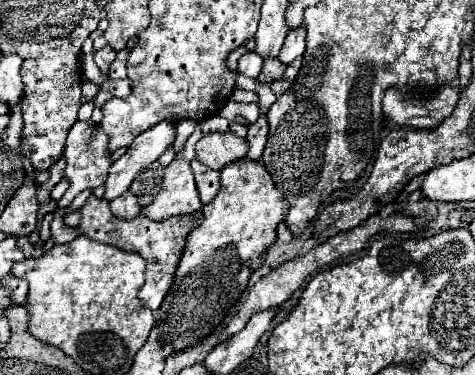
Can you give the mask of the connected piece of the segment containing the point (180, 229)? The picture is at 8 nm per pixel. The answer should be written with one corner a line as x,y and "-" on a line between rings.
91,195
87,199
87,203
81,209
81,233
87,235
89,239
101,241
101,243
109,243
109,245
117,245
123,251
133,251
139,253
145,261
147,261
147,271
145,271
145,285
139,291
139,299
143,299
143,303
147,303
149,309
159,309
163,297
167,295
171,283
173,283
173,275
177,271
177,263
181,259
183,247
185,247
185,239
191,233
191,229
201,225
203,213
191,213
191,215
179,215
179,217
171,217
167,221
151,221
143,215
131,219
131,221
123,221
117,219
111,211
109,211
109,203
105,199
97,199
95,195

